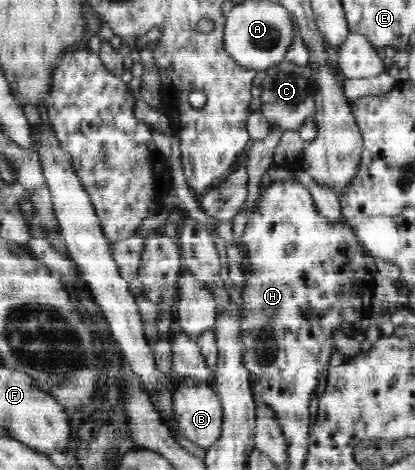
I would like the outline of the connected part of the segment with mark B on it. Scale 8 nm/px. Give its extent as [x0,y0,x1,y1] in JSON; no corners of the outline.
[172,385,223,449]

